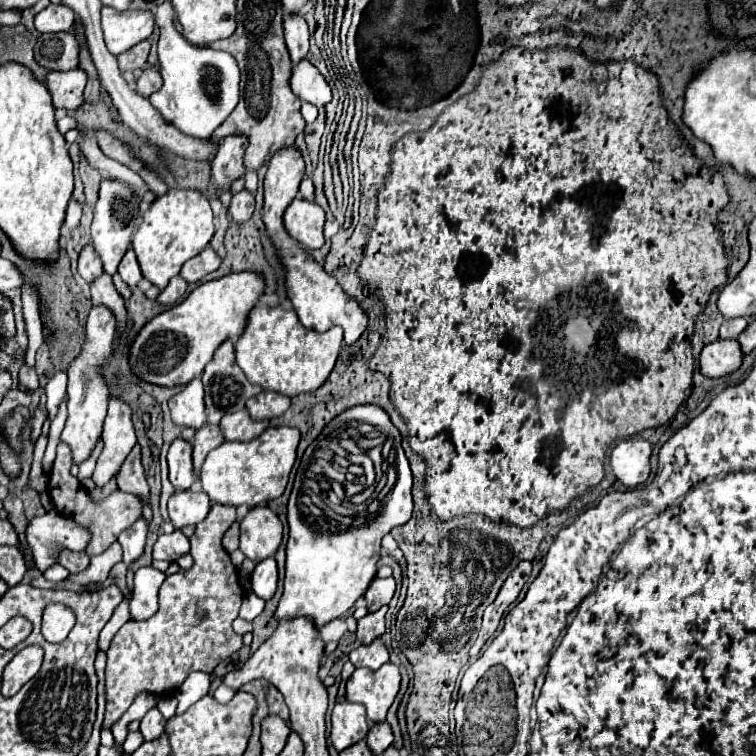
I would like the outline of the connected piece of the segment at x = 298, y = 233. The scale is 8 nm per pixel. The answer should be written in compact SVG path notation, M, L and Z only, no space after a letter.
M294 199L284 213L284 227L306 249L320 249L324 245L324 211L316 203Z

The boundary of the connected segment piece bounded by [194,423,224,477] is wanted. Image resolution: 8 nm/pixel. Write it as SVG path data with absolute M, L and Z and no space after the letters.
M204 423L202 429L196 431L196 435L194 435L194 471L196 471L196 477L200 473L200 465L206 459L206 455L222 443L224 443L224 435L222 435L218 425Z

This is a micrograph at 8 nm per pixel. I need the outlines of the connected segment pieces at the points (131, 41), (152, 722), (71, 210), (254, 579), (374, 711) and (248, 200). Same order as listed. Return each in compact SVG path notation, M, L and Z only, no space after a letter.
M102 7L102 31L106 47L112 55L120 55L134 47L136 43L148 39L154 31L154 15L150 11L116 11L112 7Z
M154 707L150 709L144 719L140 721L140 733L144 735L146 741L154 741L158 739L162 733L164 733L164 727L166 727L166 719L160 715L160 711Z
M72 197L70 203L68 203L68 213L66 213L66 221L64 221L66 229L74 229L74 227L78 227L78 223L80 223L80 215L82 215L82 211L80 211L80 203Z
M268 557L256 565L256 569L250 575L250 587L252 591L262 597L264 601L272 599L276 593L276 583L278 583L278 569L274 557Z
M386 663L378 671L356 669L346 683L346 699L362 703L370 721L386 721L386 713L400 691L400 671Z
M242 189L240 193L232 195L230 207L228 207L228 215L232 217L234 223L242 223L242 221L250 219L252 211L254 211L254 193Z

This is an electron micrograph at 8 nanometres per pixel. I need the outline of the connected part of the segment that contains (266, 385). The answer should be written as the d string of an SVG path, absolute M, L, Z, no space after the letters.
M254 307L248 313L246 327L244 327L242 335L234 341L236 363L246 373L248 381L254 385L260 385L264 391L276 391L276 393L282 393L288 397L316 391L328 379L328 375L336 363L340 345L342 345L342 327L334 325L324 333L310 331L300 323L300 319L296 317L296 313L292 309L286 311L282 307Z

